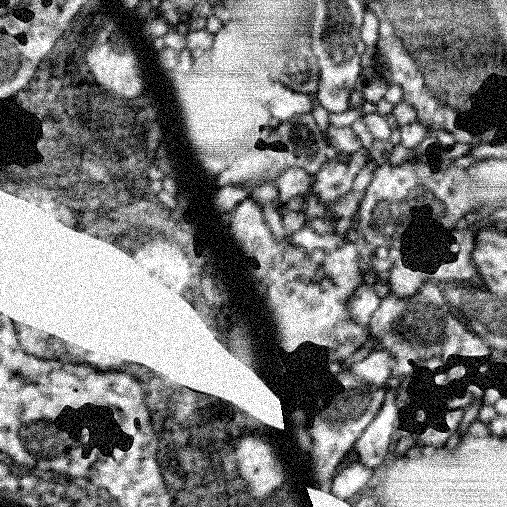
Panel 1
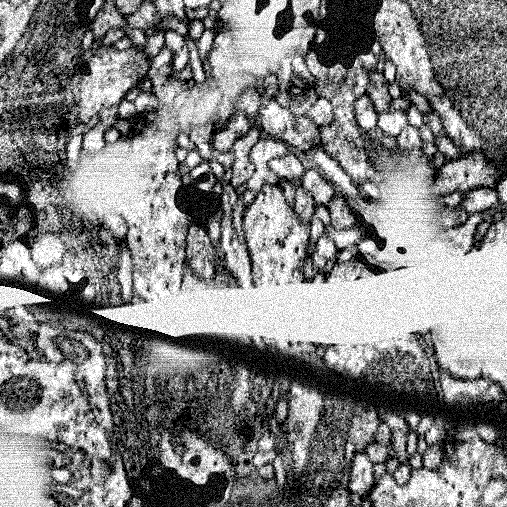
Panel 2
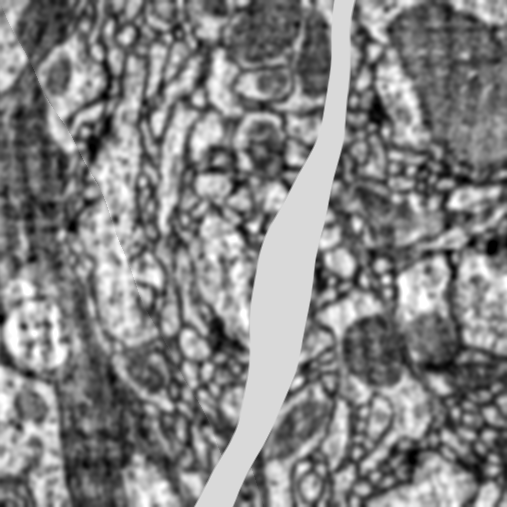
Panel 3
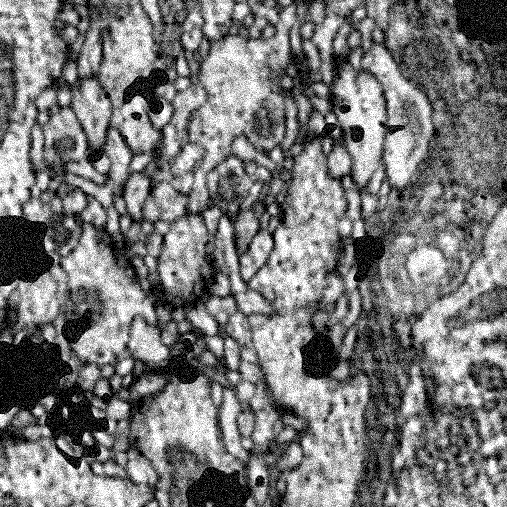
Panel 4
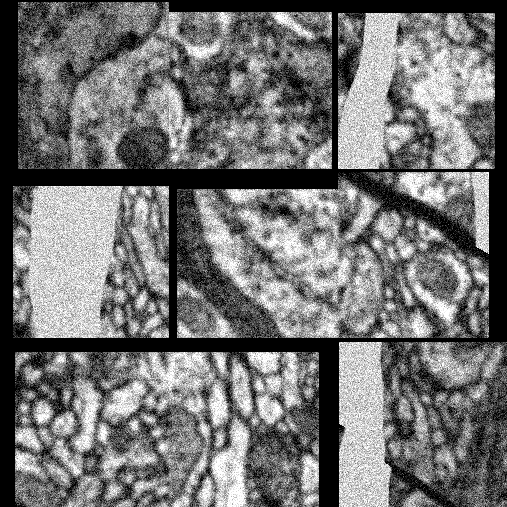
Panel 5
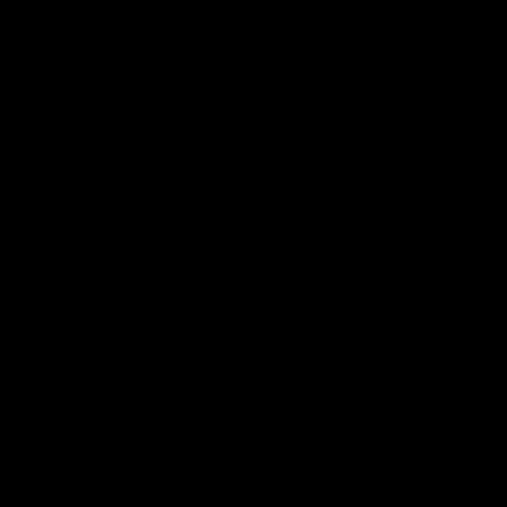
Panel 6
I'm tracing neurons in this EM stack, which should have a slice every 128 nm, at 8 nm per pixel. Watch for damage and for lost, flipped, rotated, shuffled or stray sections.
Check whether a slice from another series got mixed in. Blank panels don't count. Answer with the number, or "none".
none

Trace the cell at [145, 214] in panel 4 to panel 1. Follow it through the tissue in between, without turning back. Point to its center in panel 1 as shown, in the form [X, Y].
[346, 207]

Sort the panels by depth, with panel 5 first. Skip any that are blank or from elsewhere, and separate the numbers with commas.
5, 1, 3, 2, 4

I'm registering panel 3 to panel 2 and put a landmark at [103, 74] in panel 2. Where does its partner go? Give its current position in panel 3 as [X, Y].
[70, 87]

